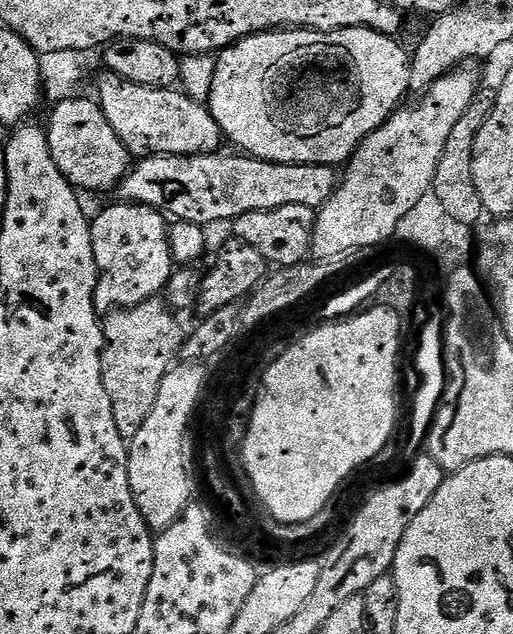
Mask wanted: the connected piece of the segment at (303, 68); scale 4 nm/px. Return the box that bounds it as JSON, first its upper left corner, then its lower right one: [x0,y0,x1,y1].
[206,28,410,154]

